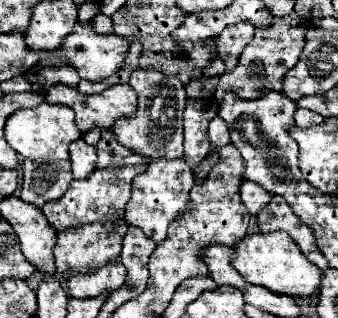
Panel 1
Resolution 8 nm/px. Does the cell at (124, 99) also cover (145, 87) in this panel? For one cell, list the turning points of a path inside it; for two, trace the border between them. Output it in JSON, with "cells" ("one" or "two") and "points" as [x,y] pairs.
{"cells":"two","points":[[111,129],[115,120],[131,116],[137,109],[137,95],[129,86],[129,83]]}

